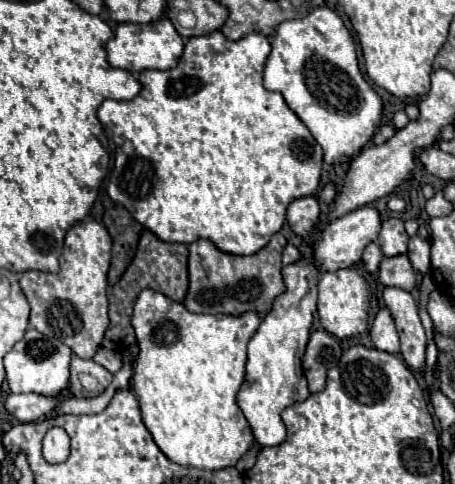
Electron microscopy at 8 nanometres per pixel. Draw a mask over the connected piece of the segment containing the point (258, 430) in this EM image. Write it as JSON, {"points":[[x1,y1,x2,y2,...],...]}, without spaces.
{"points":[[301,258,297,264,283,266,285,292,275,298,271,312,263,318,259,330,249,340,247,346,247,364,245,364,245,380,237,392,237,406,247,418,255,444,279,446,285,442,285,424,281,420,281,412,291,406,293,390,299,380,303,380,301,354,305,352,313,310,317,306,317,278,319,268,313,258]]}

